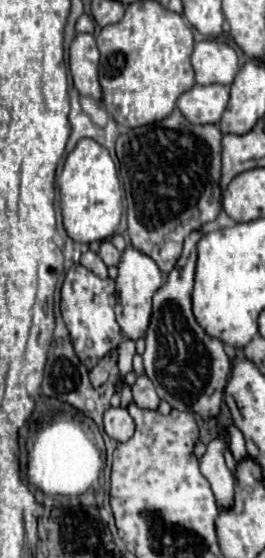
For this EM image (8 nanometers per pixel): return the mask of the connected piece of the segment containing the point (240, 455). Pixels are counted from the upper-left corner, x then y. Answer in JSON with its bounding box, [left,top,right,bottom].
[226,425,248,461]

